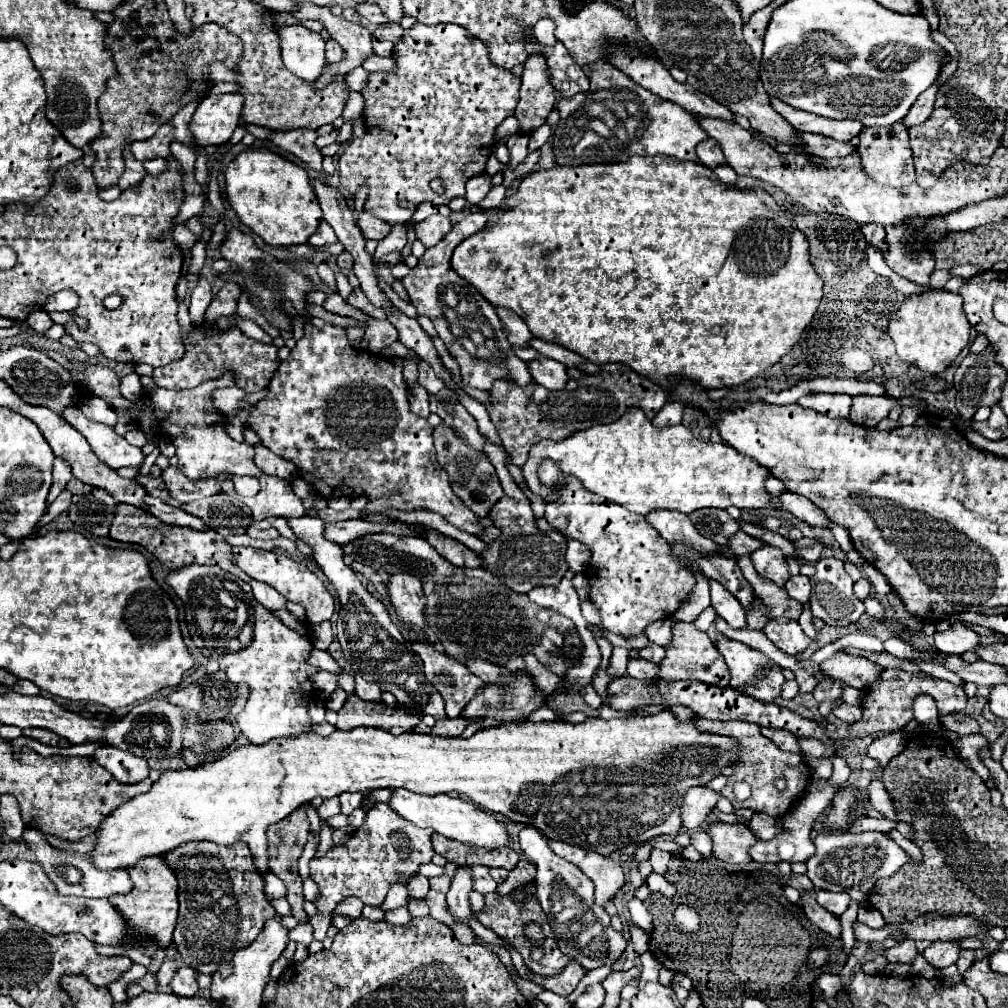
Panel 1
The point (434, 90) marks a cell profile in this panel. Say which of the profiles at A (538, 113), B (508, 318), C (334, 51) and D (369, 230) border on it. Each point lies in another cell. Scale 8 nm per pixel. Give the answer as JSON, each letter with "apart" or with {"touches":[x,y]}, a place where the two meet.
{"A":{"touches":[518,96]},"B":"apart","C":"apart","D":{"touches":[378,217]}}

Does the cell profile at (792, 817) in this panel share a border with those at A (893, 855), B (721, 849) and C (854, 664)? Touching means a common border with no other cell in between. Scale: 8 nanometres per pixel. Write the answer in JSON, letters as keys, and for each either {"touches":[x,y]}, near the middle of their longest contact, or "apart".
{"A":{"touches":[814,853]},"B":{"touches":[748,850]},"C":"apart"}

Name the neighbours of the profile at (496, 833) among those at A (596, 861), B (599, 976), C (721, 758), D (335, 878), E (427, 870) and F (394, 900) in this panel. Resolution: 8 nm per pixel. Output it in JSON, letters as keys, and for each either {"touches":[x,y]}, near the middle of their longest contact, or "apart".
{"A":"apart","B":"apart","C":{"touches":[419,792]},"D":{"touches":[407,820]},"E":"apart","F":"apart"}

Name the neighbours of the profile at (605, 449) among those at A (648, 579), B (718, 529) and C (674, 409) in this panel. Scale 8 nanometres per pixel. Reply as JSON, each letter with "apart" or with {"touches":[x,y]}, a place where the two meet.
{"A":{"touches":[580,484]},"B":{"touches":[706,507]},"C":{"touches":[663,426]}}

